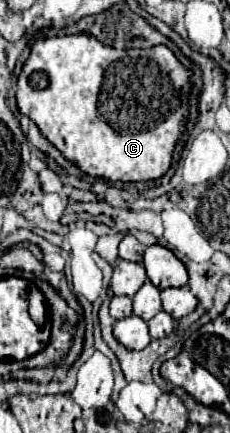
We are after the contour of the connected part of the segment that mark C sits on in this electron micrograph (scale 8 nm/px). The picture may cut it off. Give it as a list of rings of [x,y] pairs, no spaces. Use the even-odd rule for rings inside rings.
[[[76,33],[76,35],[62,35],[62,37],[52,37],[52,39],[40,39],[34,43],[28,61],[22,67],[22,73],[18,77],[18,89],[16,89],[16,99],[18,99],[18,109],[20,113],[28,115],[42,131],[42,135],[74,165],[78,165],[84,173],[92,175],[92,177],[102,177],[106,181],[152,181],[152,179],[160,179],[172,163],[172,153],[174,147],[180,139],[180,135],[184,133],[184,123],[188,117],[188,109],[190,109],[190,101],[188,95],[192,91],[192,83],[190,83],[190,75],[192,71],[186,69],[176,55],[166,47],[166,45],[156,45],[150,49],[114,49],[110,45],[100,43],[94,35],[88,33]]]

